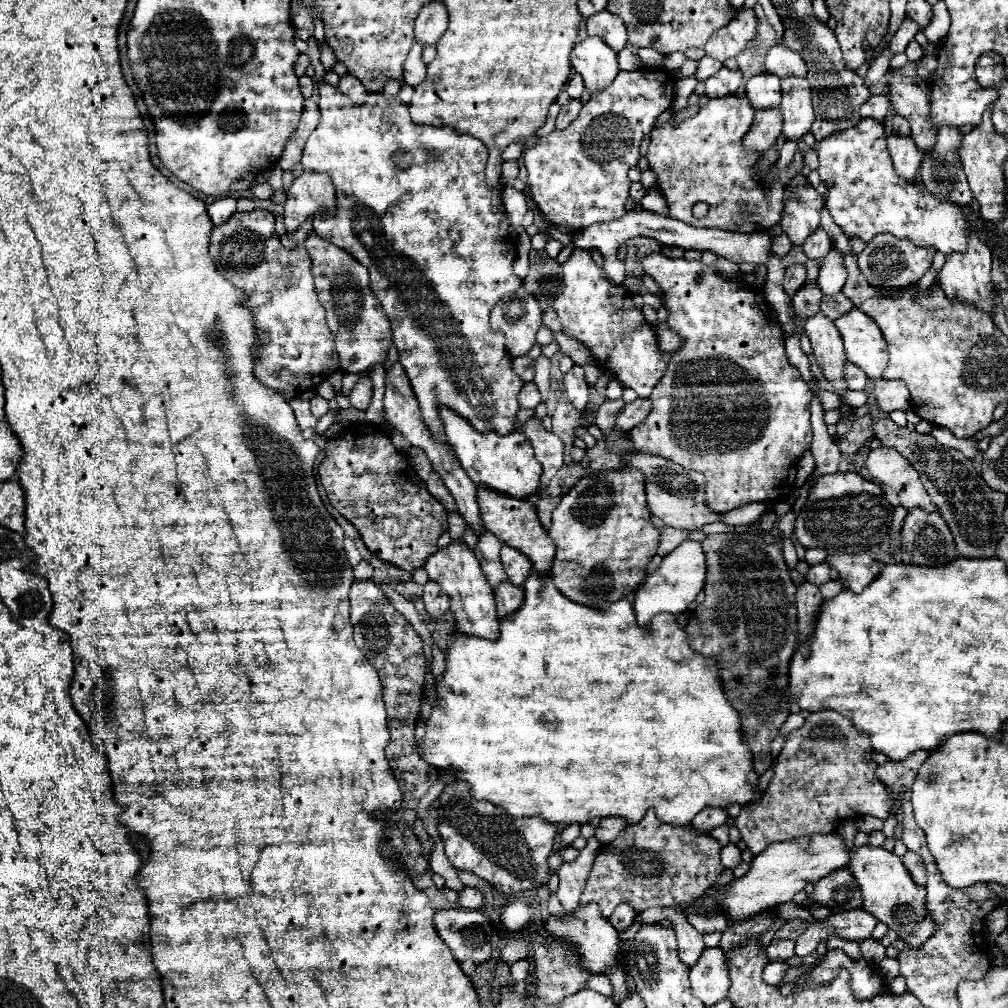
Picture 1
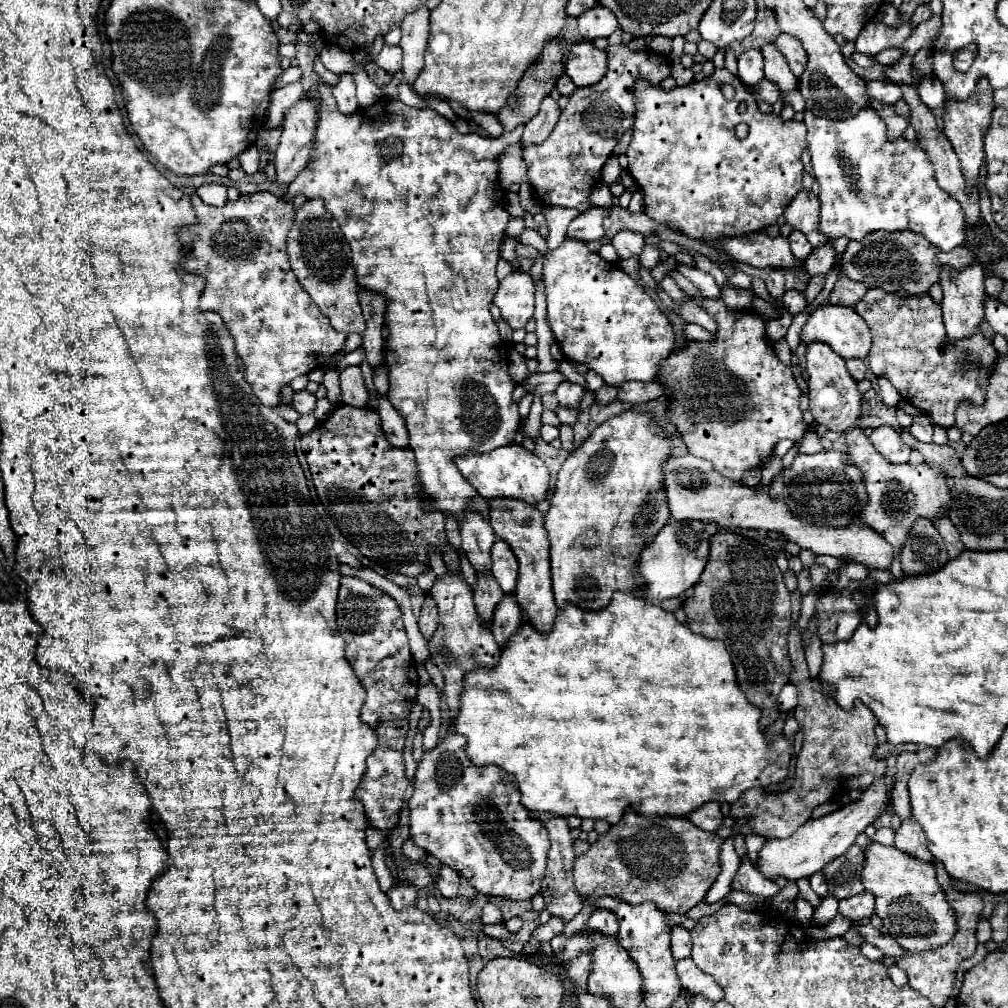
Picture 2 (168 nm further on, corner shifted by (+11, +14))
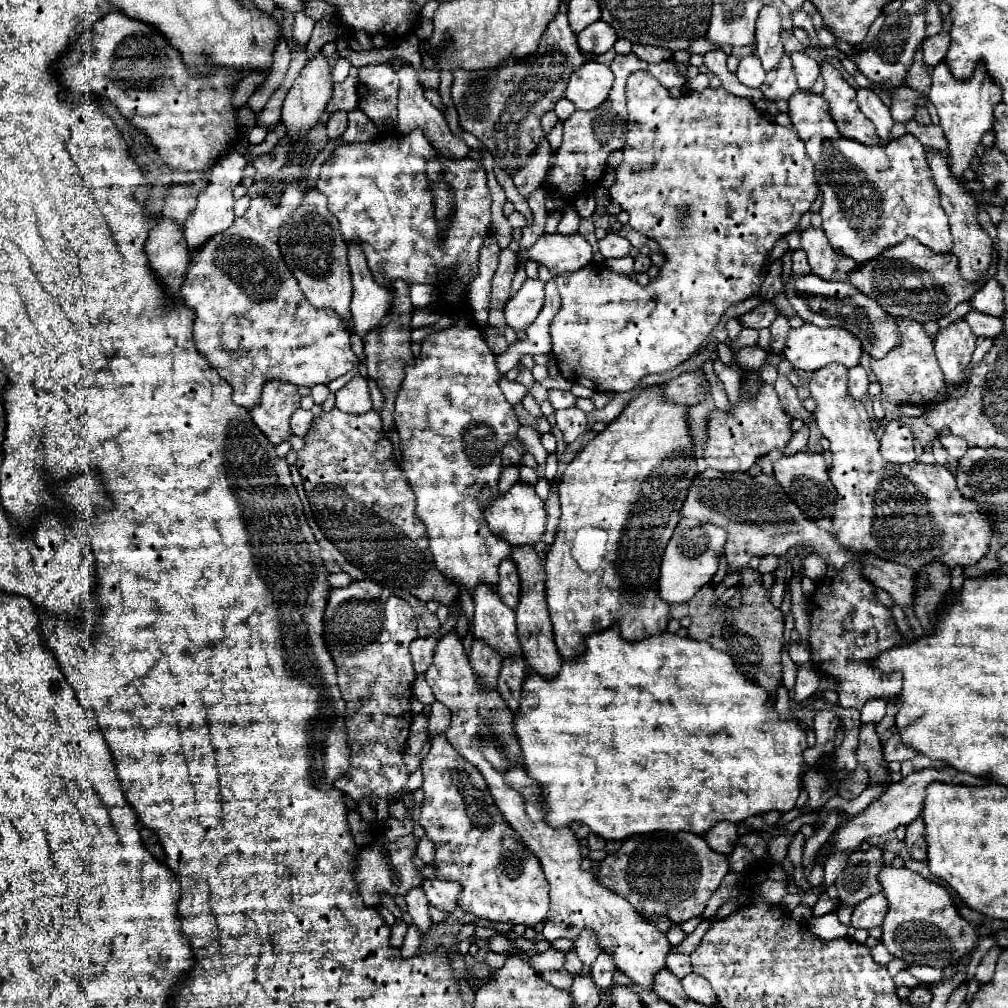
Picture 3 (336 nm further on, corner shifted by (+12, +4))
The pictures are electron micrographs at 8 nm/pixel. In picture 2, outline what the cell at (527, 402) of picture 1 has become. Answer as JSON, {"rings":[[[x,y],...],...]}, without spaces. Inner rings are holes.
{"rings":[[[552,371],[542,375],[530,375],[524,383],[524,389],[538,391],[540,395],[544,395],[544,393],[554,393],[560,383],[564,383],[564,375],[560,371]]]}

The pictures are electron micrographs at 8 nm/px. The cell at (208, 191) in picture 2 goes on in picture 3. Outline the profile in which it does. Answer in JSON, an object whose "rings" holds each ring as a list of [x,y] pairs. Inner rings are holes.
{"rings":[[[237,149],[233,155],[227,155],[227,159],[223,159],[223,163],[217,163],[211,169],[211,177],[209,177],[209,187],[199,193],[197,199],[197,207],[191,213],[191,217],[185,223],[185,239],[187,239],[187,249],[195,251],[195,247],[201,247],[207,239],[211,239],[211,235],[225,231],[227,227],[231,227],[235,215],[233,215],[233,189],[239,185],[239,181],[243,178],[244,168],[247,161]]]}

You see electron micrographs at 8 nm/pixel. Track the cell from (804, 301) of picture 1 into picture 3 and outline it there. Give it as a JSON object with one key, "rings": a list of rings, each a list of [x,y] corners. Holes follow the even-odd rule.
{"rings":[[[779,315],[773,323],[771,323],[771,335],[773,335],[773,343],[771,343],[771,351],[777,353],[785,347],[785,339],[789,335],[789,317],[787,315]]]}

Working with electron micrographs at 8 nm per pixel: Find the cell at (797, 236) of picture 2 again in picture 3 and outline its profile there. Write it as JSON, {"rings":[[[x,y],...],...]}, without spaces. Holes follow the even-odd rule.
{"rings":[[[797,249],[797,251],[793,251],[793,257],[791,257],[791,263],[793,263],[793,273],[795,275],[801,275],[801,273],[809,273],[811,269],[809,269],[809,263],[807,263],[807,255],[805,255],[805,251],[803,249]]]}

